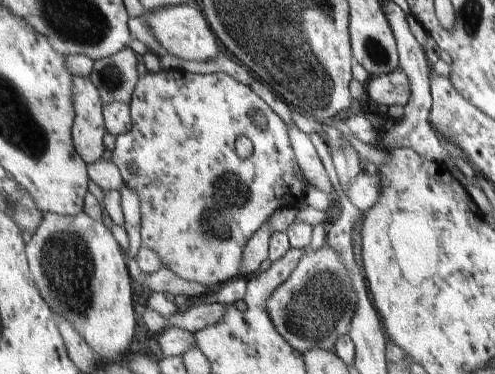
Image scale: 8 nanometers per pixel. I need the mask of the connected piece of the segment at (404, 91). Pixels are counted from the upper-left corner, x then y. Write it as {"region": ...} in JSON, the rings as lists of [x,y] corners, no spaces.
{"region":[[[401,68],[370,80],[366,92],[371,100],[386,107],[394,105],[404,107],[409,104],[412,97],[410,79]]]}

